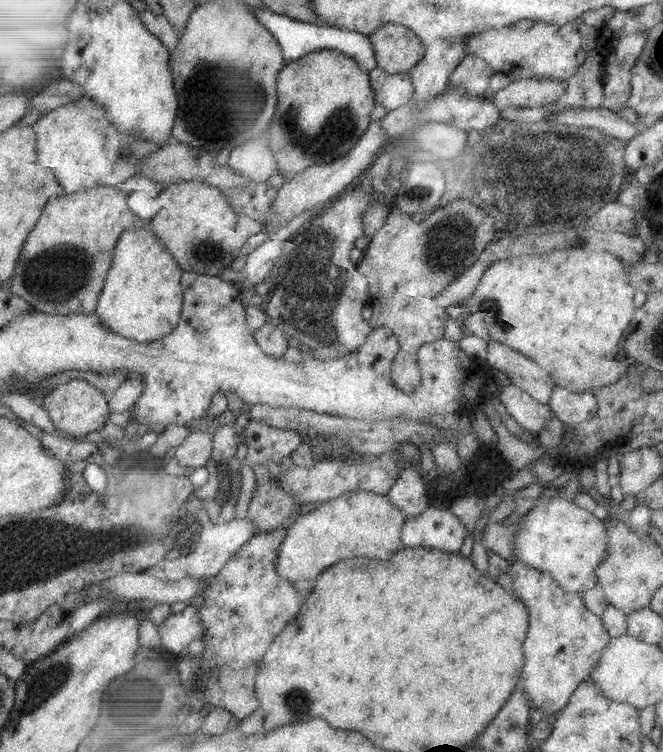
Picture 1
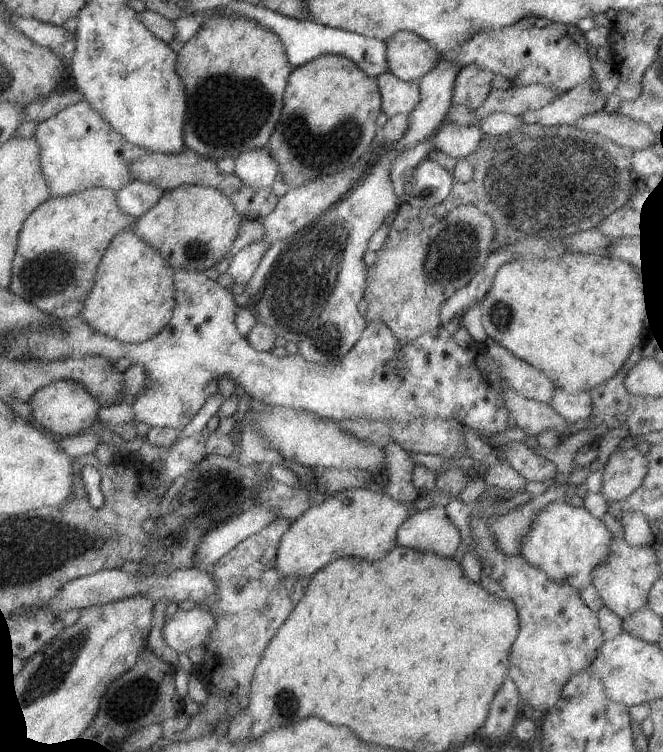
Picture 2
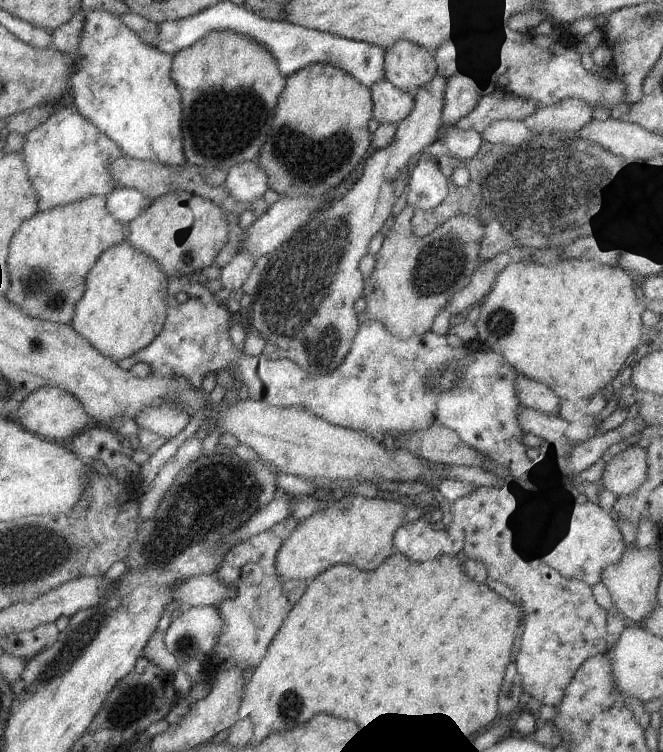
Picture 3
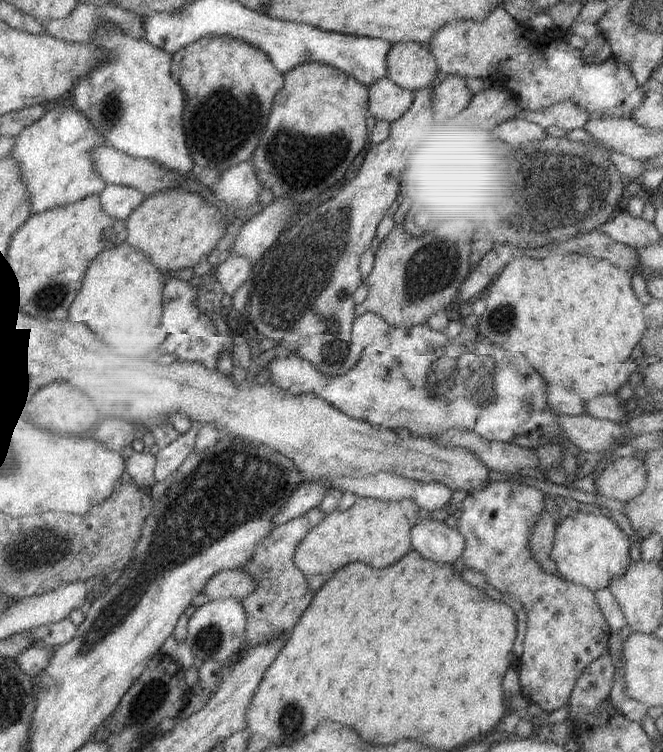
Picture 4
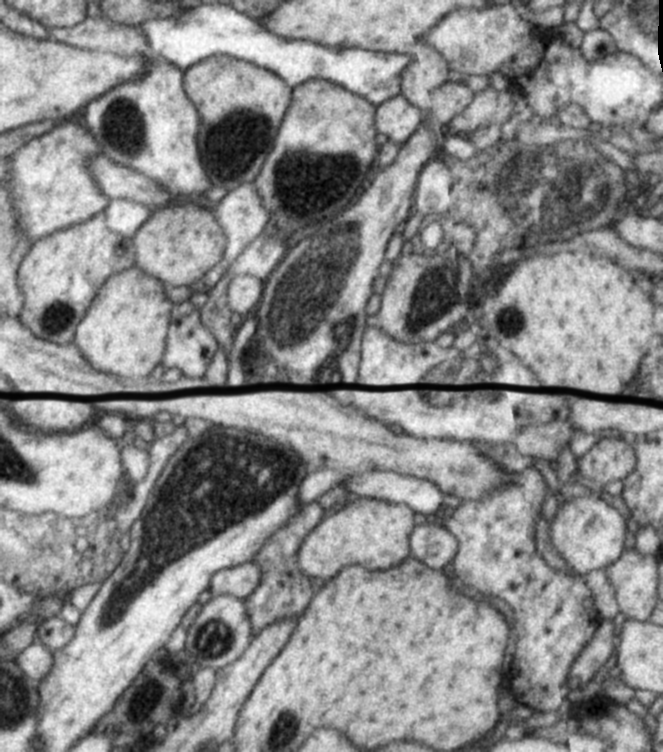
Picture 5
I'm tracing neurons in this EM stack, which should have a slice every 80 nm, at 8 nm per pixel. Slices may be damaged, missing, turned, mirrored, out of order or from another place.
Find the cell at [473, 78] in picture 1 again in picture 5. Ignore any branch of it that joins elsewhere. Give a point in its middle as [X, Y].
[444, 104]

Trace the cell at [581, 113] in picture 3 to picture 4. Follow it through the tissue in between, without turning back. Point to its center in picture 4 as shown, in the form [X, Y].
[564, 115]

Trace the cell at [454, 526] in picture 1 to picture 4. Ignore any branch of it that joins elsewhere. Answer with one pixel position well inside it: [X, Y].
[439, 543]

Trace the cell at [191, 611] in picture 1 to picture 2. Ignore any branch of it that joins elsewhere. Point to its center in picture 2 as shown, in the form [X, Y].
[186, 629]

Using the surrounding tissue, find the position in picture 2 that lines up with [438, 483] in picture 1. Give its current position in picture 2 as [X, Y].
[430, 481]

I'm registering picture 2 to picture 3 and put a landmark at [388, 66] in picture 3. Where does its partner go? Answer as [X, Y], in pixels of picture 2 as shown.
[394, 61]

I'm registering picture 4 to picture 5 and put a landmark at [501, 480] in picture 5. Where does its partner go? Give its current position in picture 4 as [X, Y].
[507, 479]

